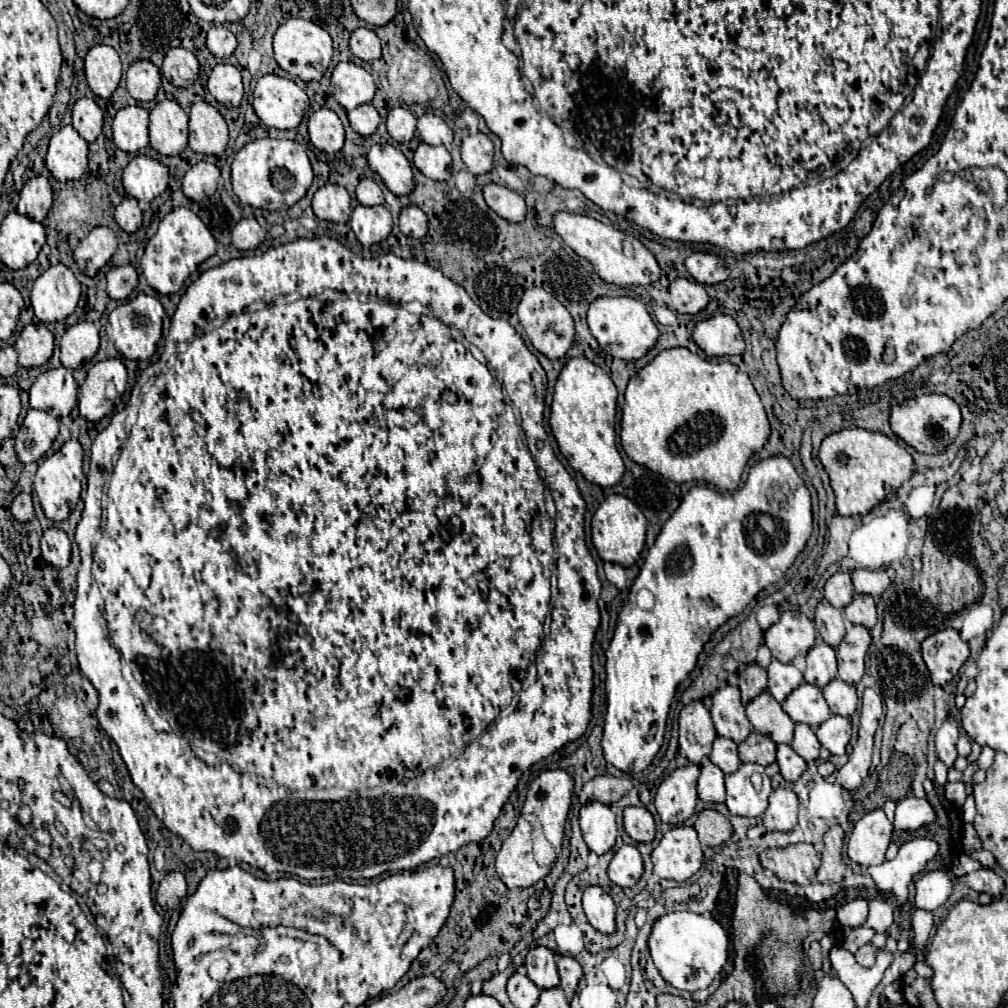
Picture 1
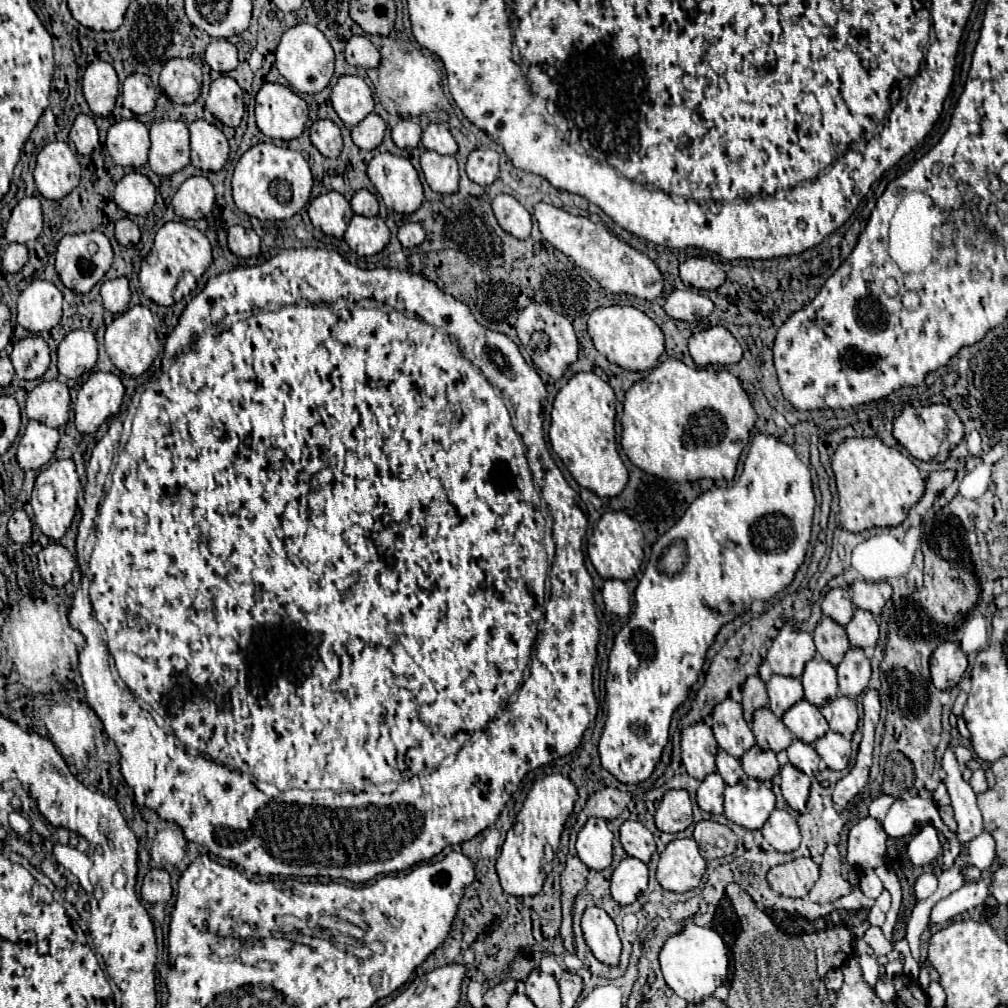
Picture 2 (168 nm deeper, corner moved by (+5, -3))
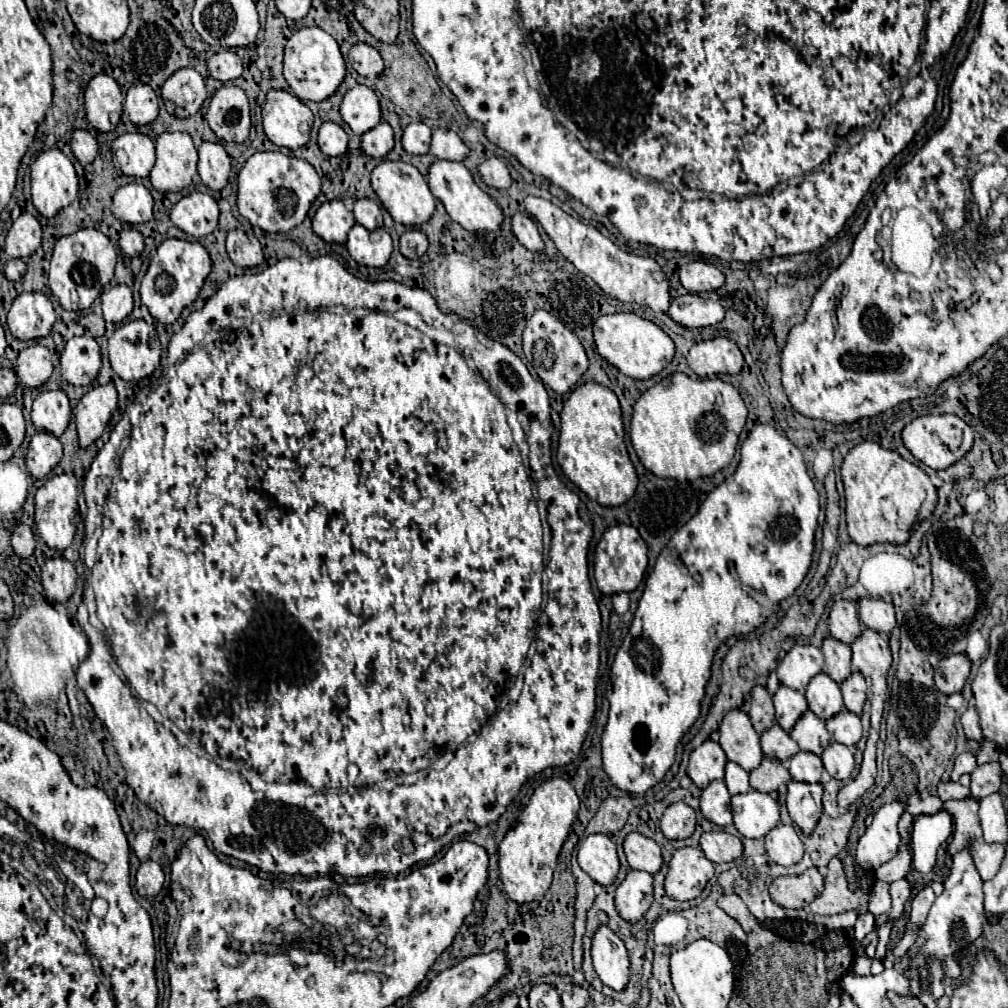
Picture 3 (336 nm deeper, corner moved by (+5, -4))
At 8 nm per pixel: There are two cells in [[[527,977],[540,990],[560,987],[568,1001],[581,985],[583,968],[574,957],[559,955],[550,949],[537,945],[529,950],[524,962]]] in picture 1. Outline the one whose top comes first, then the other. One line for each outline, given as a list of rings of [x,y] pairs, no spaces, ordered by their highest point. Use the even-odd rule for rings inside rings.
[[[537,945],[529,950],[525,958],[527,977],[540,990],[560,987],[560,977],[556,964],[558,954]]]
[[[568,955],[557,956],[556,964],[560,977],[560,988],[571,1002],[573,994],[576,993],[575,990],[581,985],[584,975],[583,968],[574,957]]]

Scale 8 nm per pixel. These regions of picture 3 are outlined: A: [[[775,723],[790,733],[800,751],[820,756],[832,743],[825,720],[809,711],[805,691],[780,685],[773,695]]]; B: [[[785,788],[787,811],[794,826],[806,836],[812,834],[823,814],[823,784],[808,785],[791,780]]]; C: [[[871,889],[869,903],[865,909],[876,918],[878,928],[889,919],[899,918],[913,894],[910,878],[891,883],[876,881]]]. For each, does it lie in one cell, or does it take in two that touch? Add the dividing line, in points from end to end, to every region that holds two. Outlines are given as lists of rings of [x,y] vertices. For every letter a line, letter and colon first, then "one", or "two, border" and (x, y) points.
A: two, border (809, 711), (806, 711), (795, 722), (789, 732)
B: one
C: two, border (890, 883), (888, 887), (890, 906), (876, 918)

